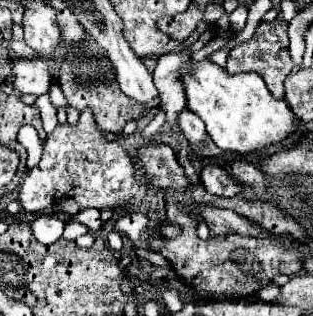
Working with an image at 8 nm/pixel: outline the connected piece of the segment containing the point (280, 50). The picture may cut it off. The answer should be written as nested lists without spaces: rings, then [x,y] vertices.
[[[277,18],[274,22],[261,21],[257,31],[245,43],[235,45],[227,57],[225,69],[231,75],[237,73],[259,73],[263,81],[267,83],[267,89],[271,91],[273,97],[283,97],[283,81],[285,77],[293,71],[295,63],[289,57],[289,39],[287,36],[288,22],[282,18]]]

